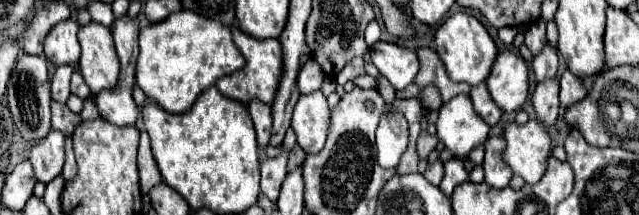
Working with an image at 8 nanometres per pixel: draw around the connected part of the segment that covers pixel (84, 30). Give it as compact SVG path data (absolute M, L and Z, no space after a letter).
M89 23L79 29L81 57L77 69L81 71L91 93L97 95L103 89L113 89L119 81L119 57L115 53L109 27Z

